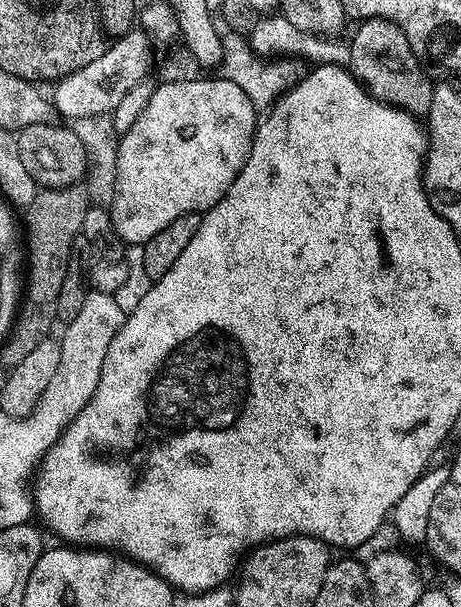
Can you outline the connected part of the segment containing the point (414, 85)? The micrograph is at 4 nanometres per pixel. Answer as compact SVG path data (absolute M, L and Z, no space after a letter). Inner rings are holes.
M362 19L356 27L353 40L349 39L347 43L350 49L350 63L347 67L357 82L381 103L397 107L408 115L428 116L435 83L429 80L425 72L428 70L415 57L411 41L407 41L403 29L386 19Z

